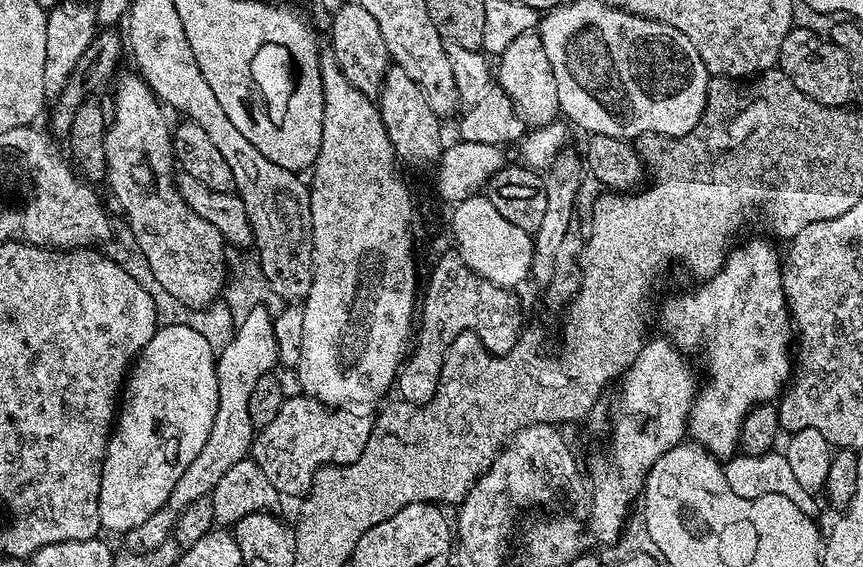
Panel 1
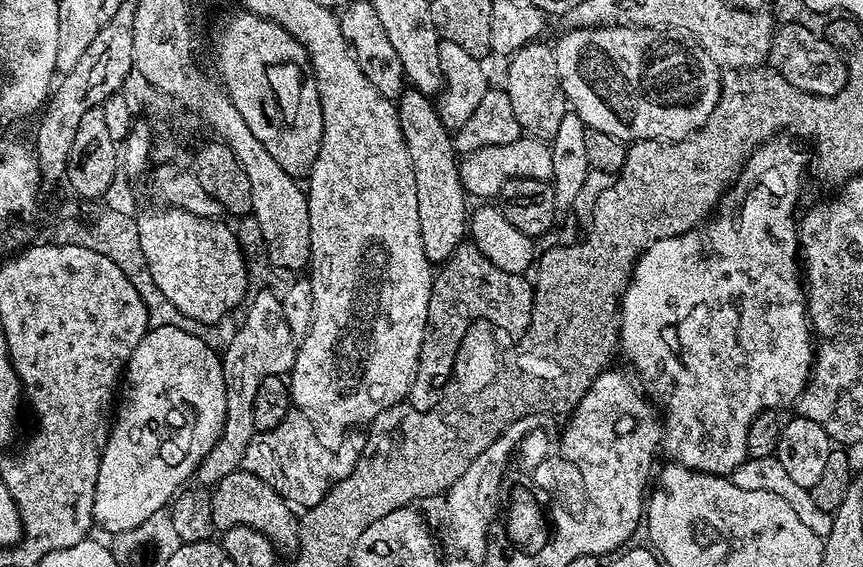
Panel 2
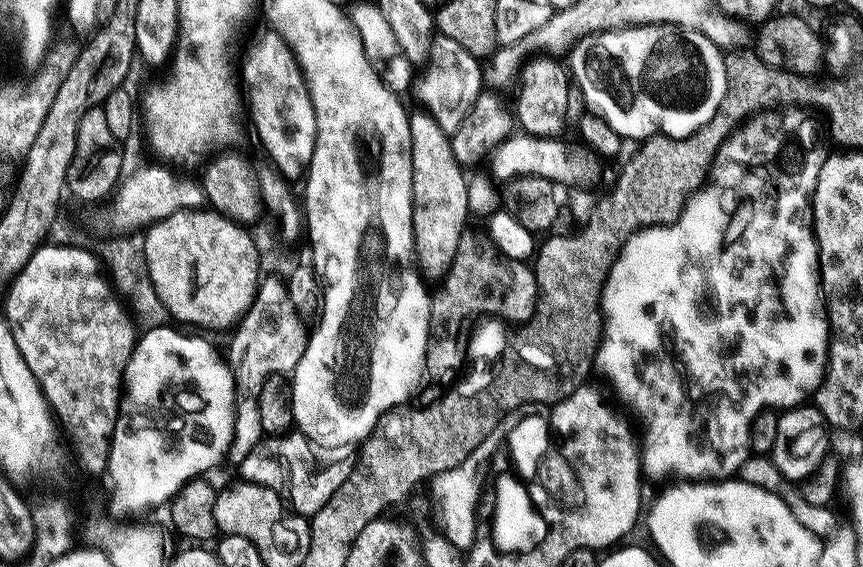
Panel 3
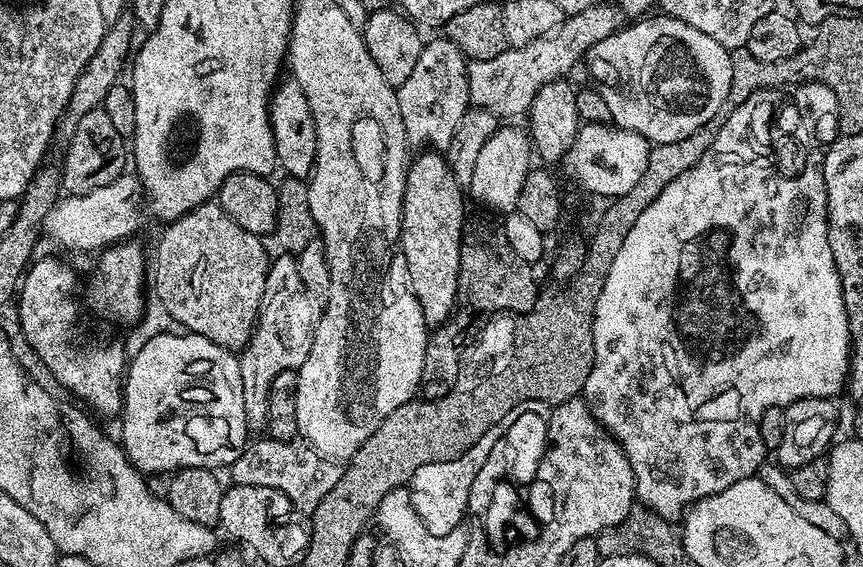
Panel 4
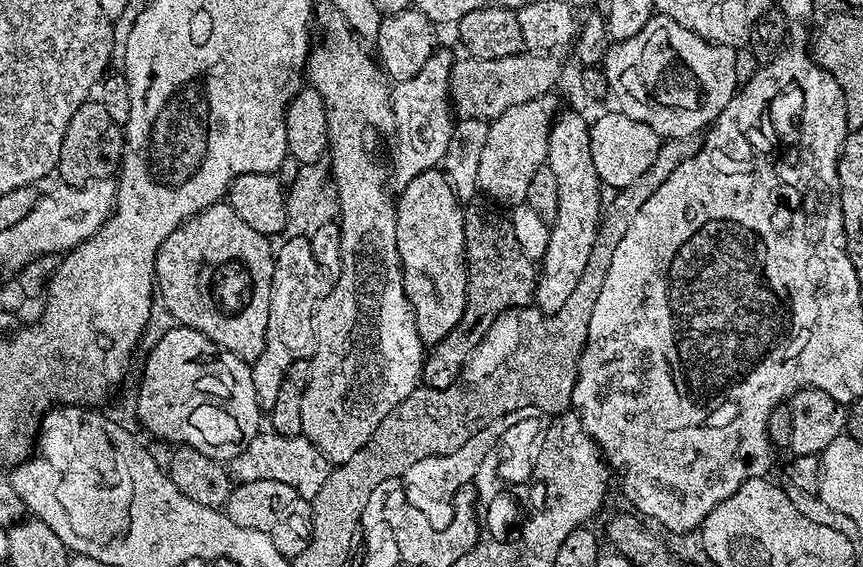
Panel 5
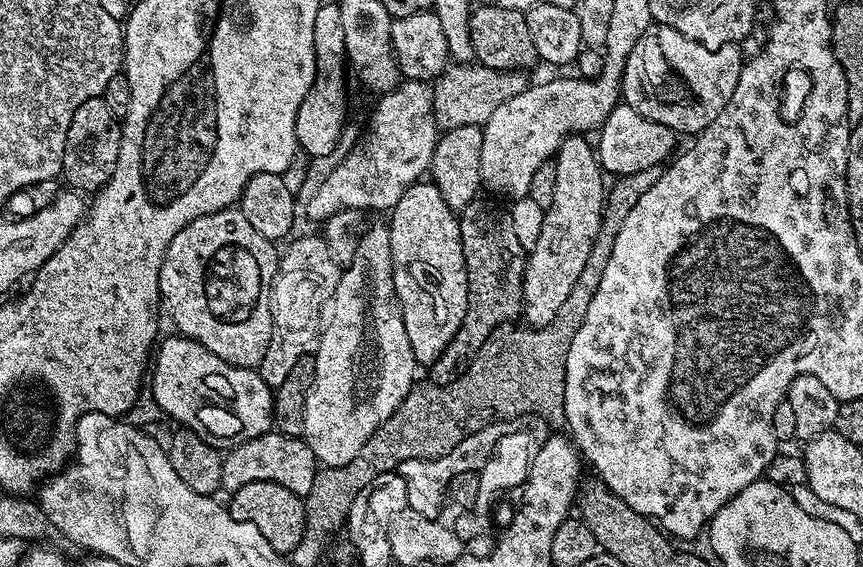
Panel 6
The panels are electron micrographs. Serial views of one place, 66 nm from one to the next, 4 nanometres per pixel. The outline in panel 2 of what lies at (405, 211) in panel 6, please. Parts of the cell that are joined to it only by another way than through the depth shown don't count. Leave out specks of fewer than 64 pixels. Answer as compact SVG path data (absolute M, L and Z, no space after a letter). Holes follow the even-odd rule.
M409 87L398 97L398 115L406 150L412 159L414 186L418 194L418 226L424 254L429 262L443 262L465 239L466 193L460 184L458 153L453 133L440 121L433 101L417 88Z

